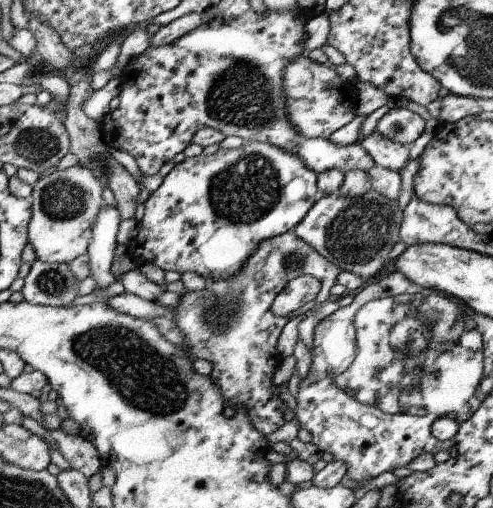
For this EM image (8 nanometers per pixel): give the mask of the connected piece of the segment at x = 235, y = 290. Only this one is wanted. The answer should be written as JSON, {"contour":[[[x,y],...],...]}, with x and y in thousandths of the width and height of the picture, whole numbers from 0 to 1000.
{"contour":[[[590,453],[527,476],[483,537],[469,541],[462,549],[436,549],[402,573],[367,575],[363,598],[349,606],[349,628],[377,667],[369,673],[371,685],[391,707],[410,705],[428,713],[430,732],[424,744],[446,768],[454,787],[454,805],[460,807],[465,819],[473,819],[479,801],[491,797],[503,811],[505,827],[515,843],[538,858],[558,850],[580,833],[574,815],[584,801],[566,781],[566,762],[554,754],[554,738],[572,711],[562,693],[562,667],[570,661],[570,650],[584,628],[554,618],[552,594],[588,551],[611,541],[631,541],[647,551],[649,573],[641,583],[641,596],[659,594],[669,581],[667,571],[684,557],[690,535],[684,522],[657,510],[633,484],[598,465]]]}

